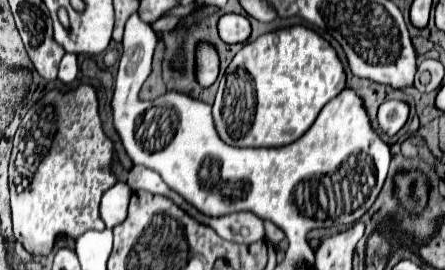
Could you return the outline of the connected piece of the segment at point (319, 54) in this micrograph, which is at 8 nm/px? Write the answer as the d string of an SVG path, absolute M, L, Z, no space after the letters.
M295 25L259 35L247 41L225 71L225 93L213 105L213 119L219 137L235 147L281 147L299 139L315 121L327 101L345 89L345 69L337 51L313 29Z

